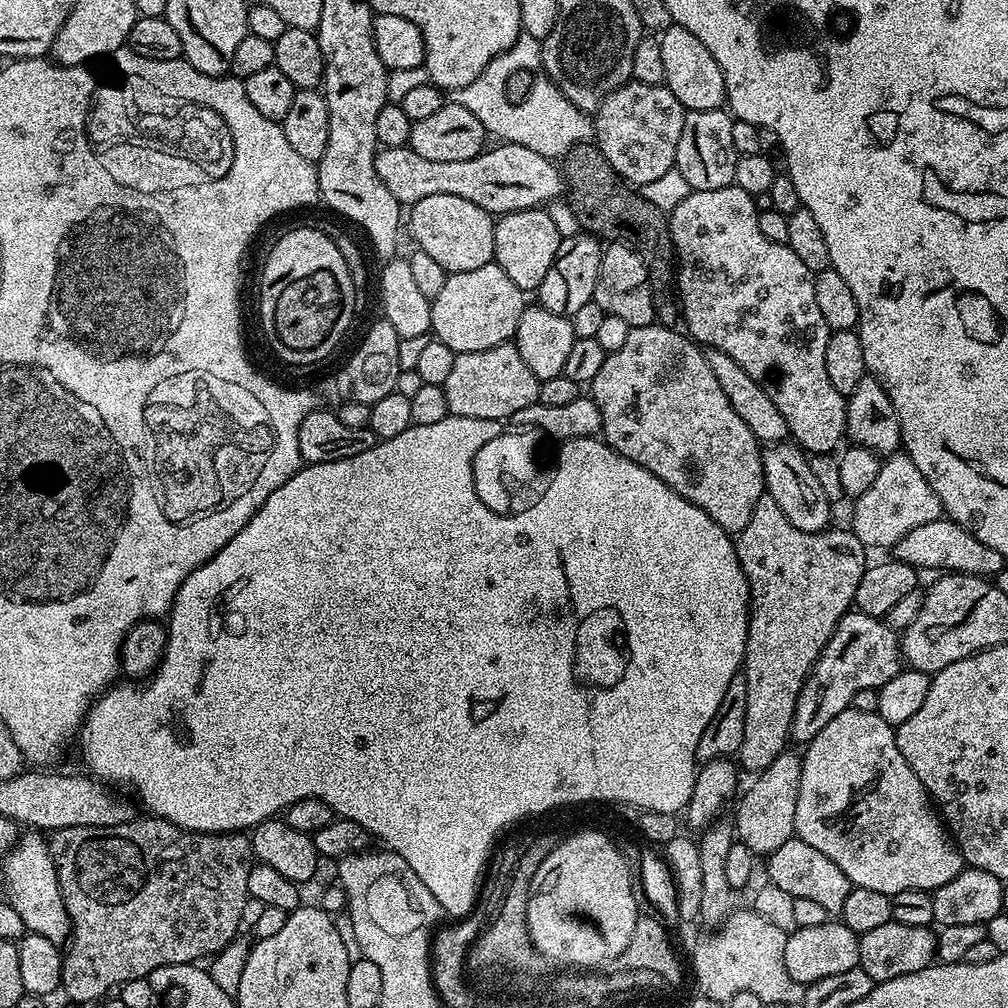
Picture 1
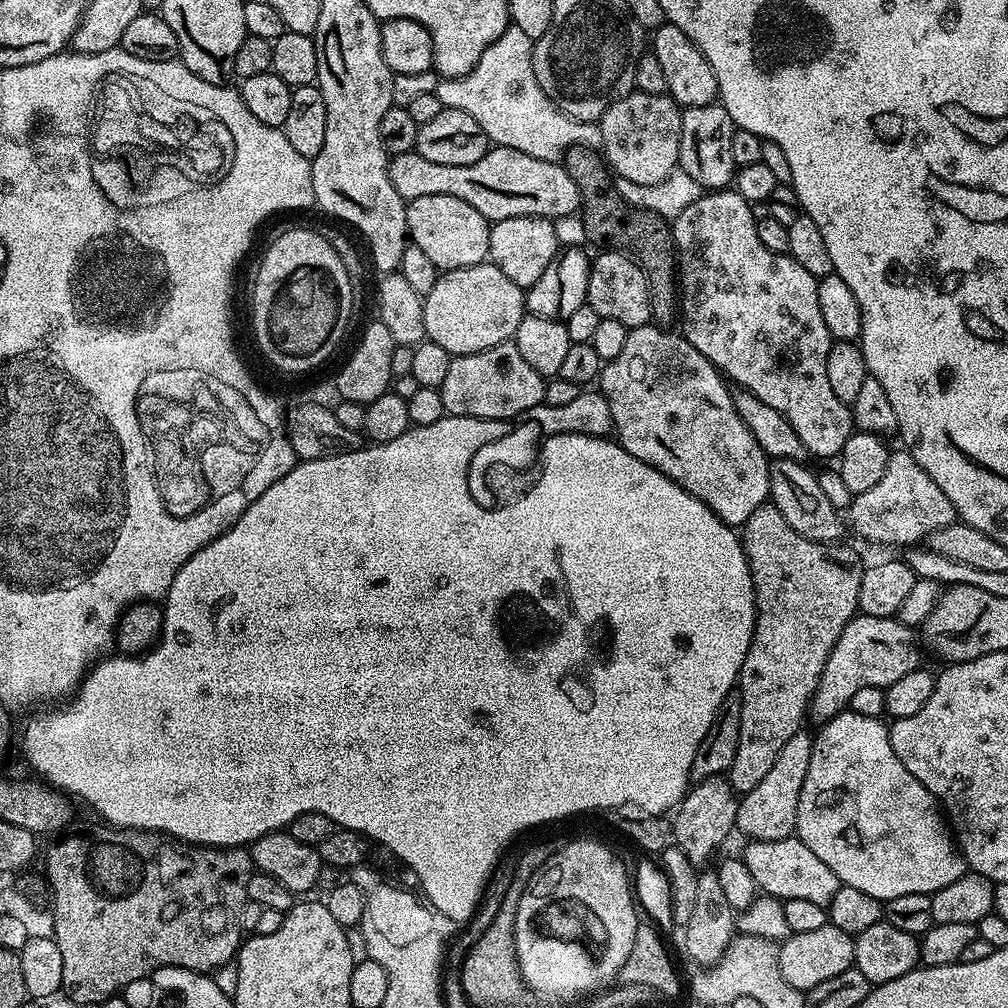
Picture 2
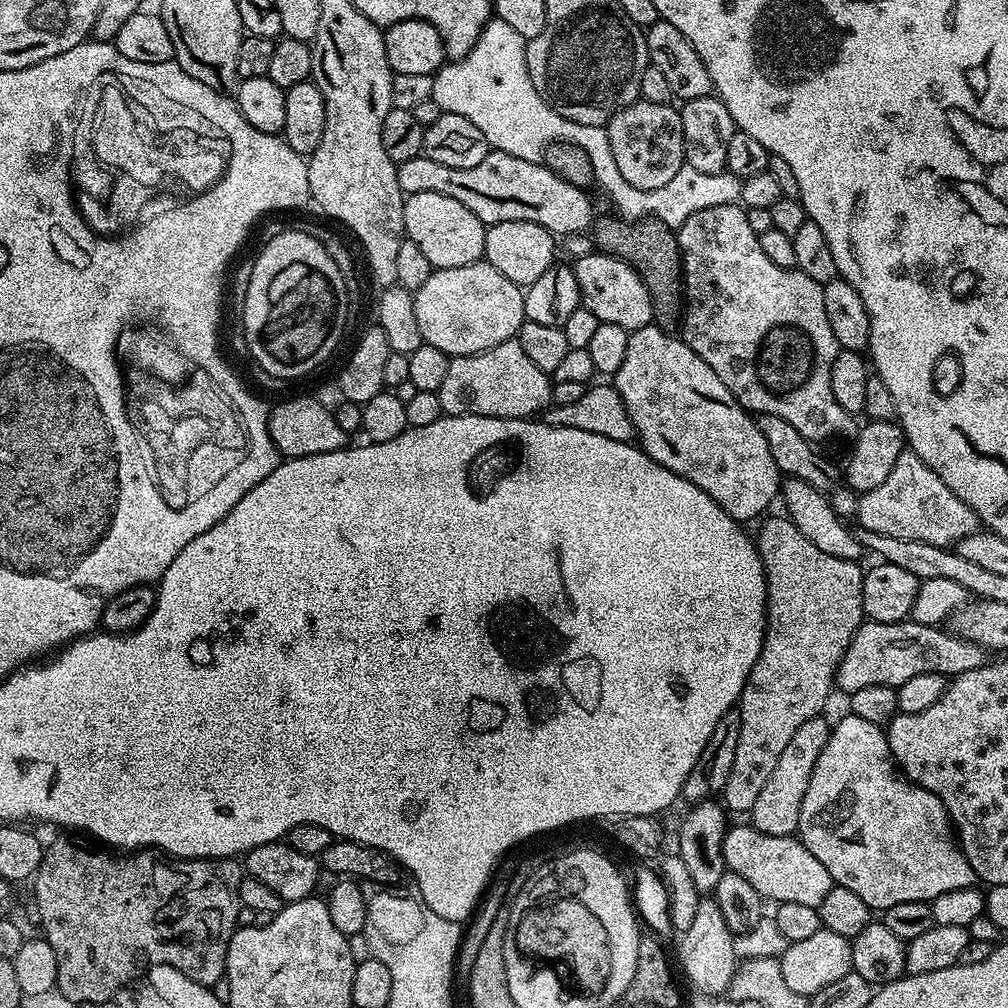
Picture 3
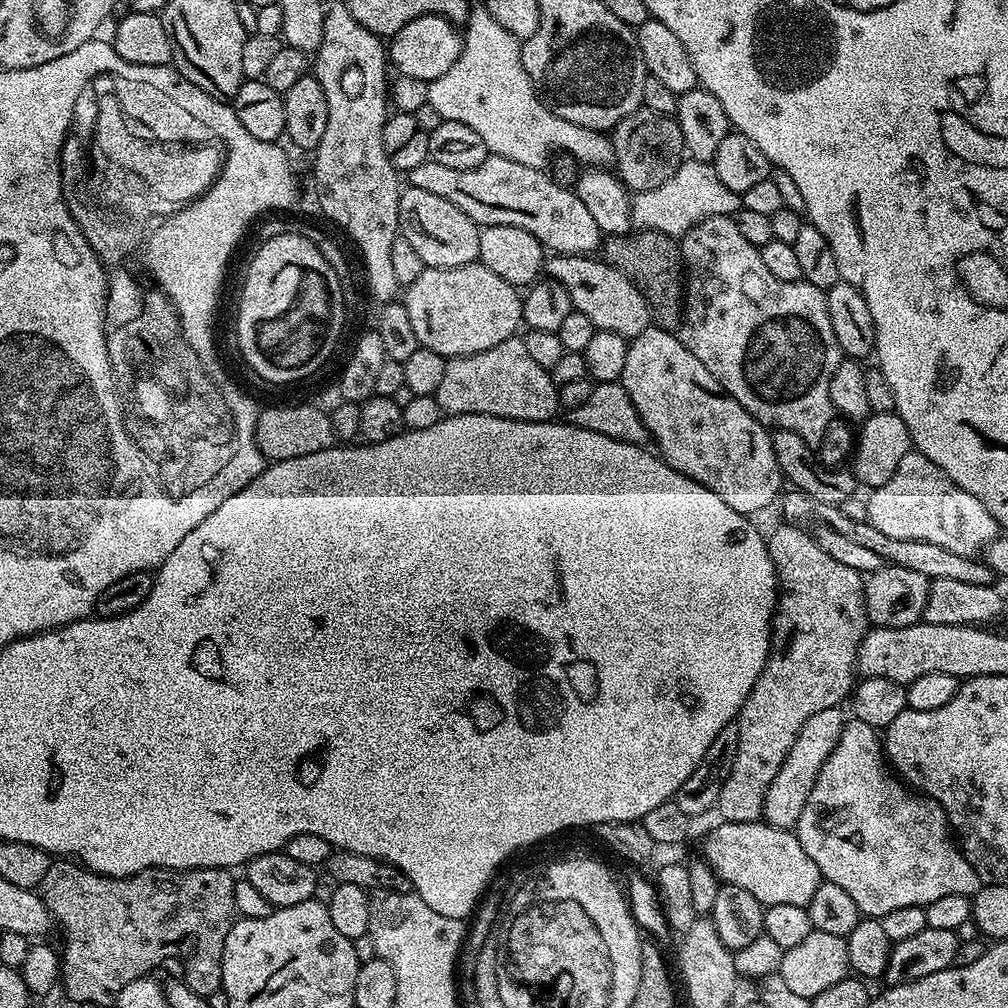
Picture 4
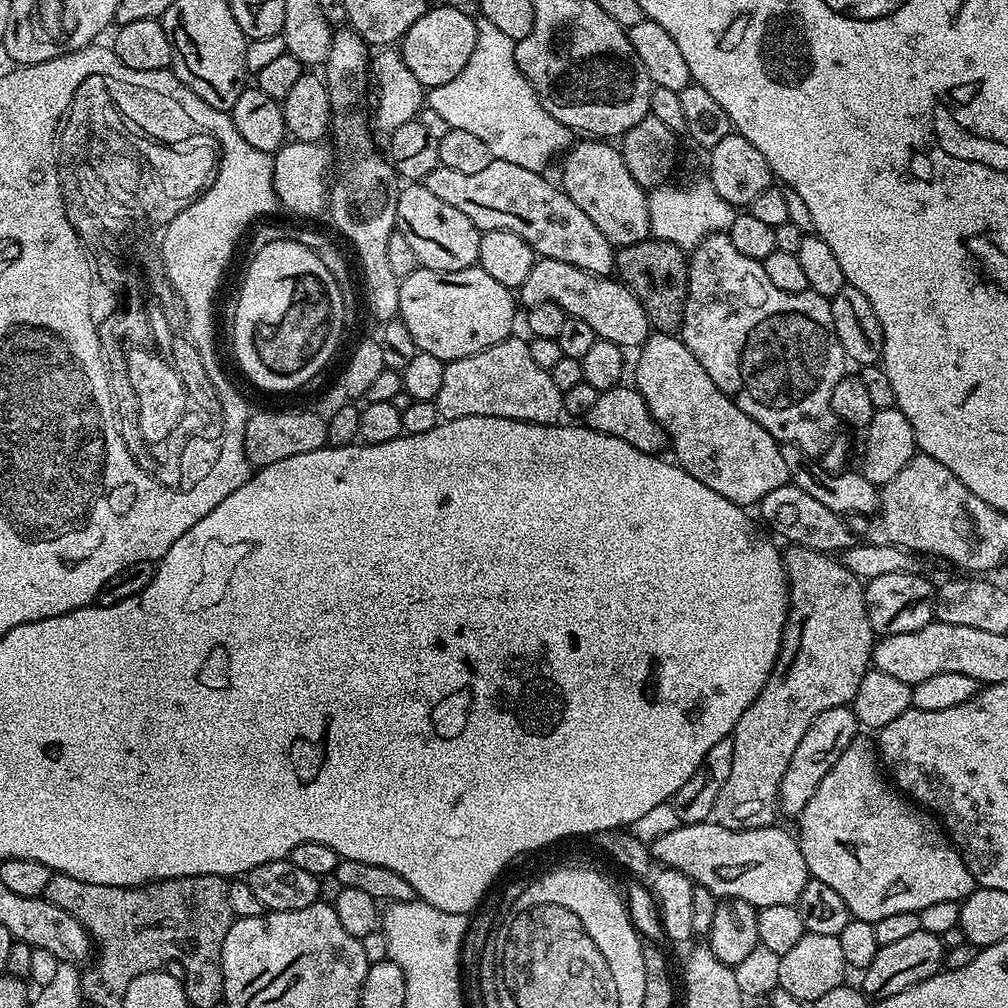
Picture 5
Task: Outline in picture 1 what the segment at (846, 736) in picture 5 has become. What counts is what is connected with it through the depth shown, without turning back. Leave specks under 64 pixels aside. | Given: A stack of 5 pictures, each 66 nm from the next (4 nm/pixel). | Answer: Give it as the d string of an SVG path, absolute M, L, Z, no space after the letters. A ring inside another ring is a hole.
M785 750L781 756L774 758L766 770L755 777L756 780L739 797L735 805L736 816L734 815L734 827L739 843L745 844L752 852L753 857L766 858L782 842L793 839L796 831L794 814L798 806L798 790L802 778L801 757L792 753L792 750Z

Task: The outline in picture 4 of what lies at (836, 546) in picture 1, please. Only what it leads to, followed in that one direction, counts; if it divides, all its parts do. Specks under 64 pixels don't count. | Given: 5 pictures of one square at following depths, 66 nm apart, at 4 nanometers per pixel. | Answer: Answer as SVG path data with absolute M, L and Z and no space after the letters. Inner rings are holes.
M791 522L781 523L772 533L767 533L766 536L770 562L774 564L778 581L778 595L776 597L777 613L772 618L772 648L768 651L768 661L764 669L758 674L758 678L754 682L754 686L750 690L746 702L740 707L740 715L735 721L738 726L738 754L734 754L734 766L730 770L730 774L726 778L726 782L716 799L715 811L718 813L719 819L730 824L751 824L761 819L766 790L770 790L770 782L774 782L774 774L778 774L778 766L782 766L782 762L786 758L790 746L794 746L794 738L798 738L798 730L802 730L802 725L813 714L818 714L818 710L837 707L841 703L839 700L844 695L845 699L853 691L854 679L852 680L852 676L854 677L856 652L860 649L862 638L870 627L868 615L866 614L866 606L864 605L864 580L862 579L861 573L854 571L850 566L842 566L842 562L836 561L835 558L830 558L830 554L826 554L826 550L822 550L822 546L818 546L816 537L811 531L805 530L803 527L797 527Z

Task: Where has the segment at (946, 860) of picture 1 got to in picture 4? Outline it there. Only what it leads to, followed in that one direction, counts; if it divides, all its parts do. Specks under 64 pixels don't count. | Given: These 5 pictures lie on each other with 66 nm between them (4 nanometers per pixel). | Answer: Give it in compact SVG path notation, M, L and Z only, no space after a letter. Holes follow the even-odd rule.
M855 718L849 719L845 723L842 734L838 738L838 746L834 746L830 758L826 758L826 762L814 782L814 790L810 790L810 798L802 810L802 818L798 818L794 831L802 842L802 850L806 850L806 854L810 854L810 858L814 858L814 866L818 866L821 877L827 883L842 886L842 890L846 890L846 894L850 894L850 898L854 898L854 902L860 912L868 918L885 916L890 914L890 910L898 910L902 906L926 906L946 894L962 894L963 896L975 897L982 887L982 881L978 878L974 866L970 866L970 862L965 858L964 853L960 851L960 845L950 831L948 816L944 813L944 807L938 801L930 800L927 796L905 787L893 775L889 765L886 763L881 733Z

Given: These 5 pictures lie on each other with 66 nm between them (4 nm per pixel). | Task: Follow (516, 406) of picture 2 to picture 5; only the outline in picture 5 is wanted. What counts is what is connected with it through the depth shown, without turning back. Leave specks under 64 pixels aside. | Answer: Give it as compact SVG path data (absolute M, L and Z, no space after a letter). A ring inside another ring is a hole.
M513 334L508 337L507 340L503 340L502 342L498 342L494 346L490 346L486 350L482 350L478 354L470 354L466 358L458 358L457 360L450 360L445 363L444 366L444 373L442 374L442 386L438 390L438 394L436 395L436 399L434 401L436 409L438 410L438 414L440 415L441 421L446 420L453 420L454 418L470 418L471 416L493 416L494 418L510 418L511 420L521 420L522 422L530 422L531 424L554 424L557 423L565 415L564 411L564 393L560 392L558 390L558 386L554 386L554 378L552 377L551 371L549 369L543 368L542 366L538 366L538 362L534 362L534 357L530 355L530 346L528 345L528 340L522 338L522 340L519 340L519 335Z

